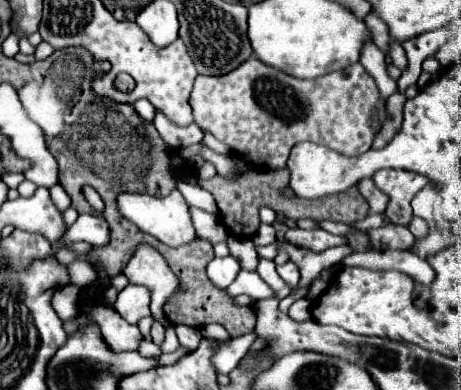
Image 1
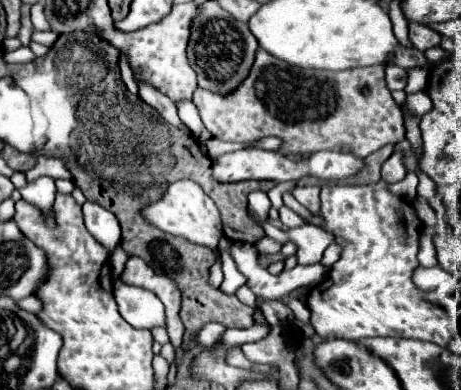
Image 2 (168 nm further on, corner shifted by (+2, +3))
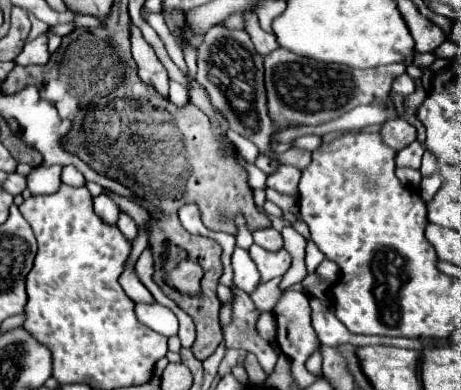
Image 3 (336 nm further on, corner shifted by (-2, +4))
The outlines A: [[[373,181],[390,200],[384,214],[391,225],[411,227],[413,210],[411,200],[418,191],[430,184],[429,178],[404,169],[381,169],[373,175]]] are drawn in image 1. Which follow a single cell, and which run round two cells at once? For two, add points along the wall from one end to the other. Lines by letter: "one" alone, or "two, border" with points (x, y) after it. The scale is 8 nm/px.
A: one

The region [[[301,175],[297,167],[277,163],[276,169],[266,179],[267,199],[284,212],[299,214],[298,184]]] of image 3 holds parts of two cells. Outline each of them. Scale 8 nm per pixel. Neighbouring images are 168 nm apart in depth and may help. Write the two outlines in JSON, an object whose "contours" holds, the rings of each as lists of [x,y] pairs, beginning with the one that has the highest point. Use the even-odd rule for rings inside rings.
{"contours":[[[[277,163],[276,169],[267,176],[266,188],[275,189],[279,193],[298,196],[301,175],[301,170],[297,167]]],[[[270,188],[267,189],[267,193],[267,199],[275,205],[278,205],[282,211],[299,214],[298,196],[279,193],[279,191],[275,191],[275,189]]]]}

